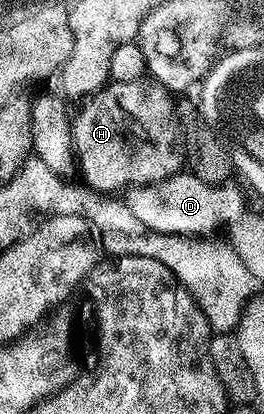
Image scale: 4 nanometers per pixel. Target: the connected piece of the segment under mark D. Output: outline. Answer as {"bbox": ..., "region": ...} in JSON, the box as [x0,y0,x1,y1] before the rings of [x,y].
{"bbox":[134,171,244,238],"region":[[[182,171],[175,174],[175,184],[167,188],[167,196],[163,196],[163,200],[151,200],[151,204],[139,204],[139,213],[134,218],[154,233],[211,238],[222,224],[224,227],[244,215],[243,196],[234,188],[234,183],[223,182],[216,186],[207,183],[202,175],[194,175]]]}

